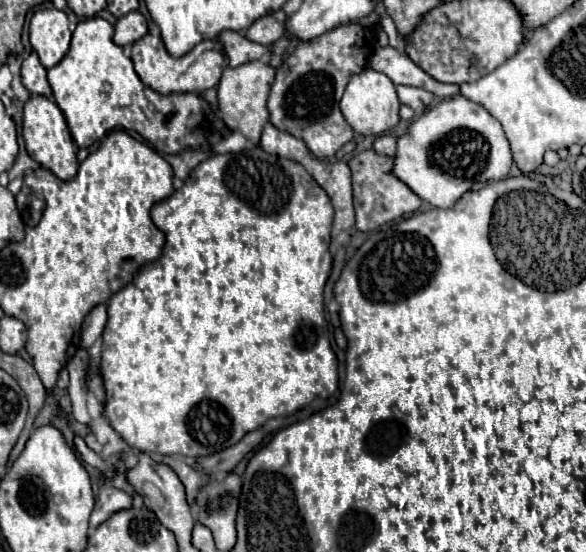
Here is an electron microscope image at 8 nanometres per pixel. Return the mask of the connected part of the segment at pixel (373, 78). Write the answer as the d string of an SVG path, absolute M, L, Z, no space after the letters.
M364 69L362 73L358 73L350 79L350 83L340 99L340 111L358 135L378 137L378 135L394 129L400 123L400 115L398 115L400 101L396 97L396 85L390 83L390 79L386 75L382 75L380 71Z

